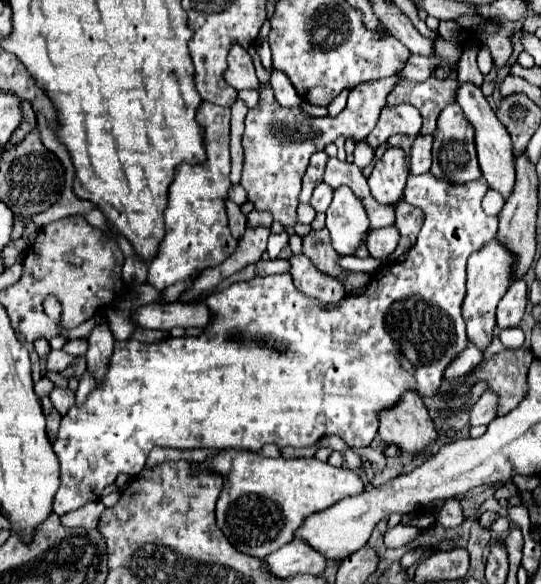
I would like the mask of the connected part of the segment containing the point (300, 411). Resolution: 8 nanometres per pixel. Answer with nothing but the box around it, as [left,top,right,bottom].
[53,173,499,515]

